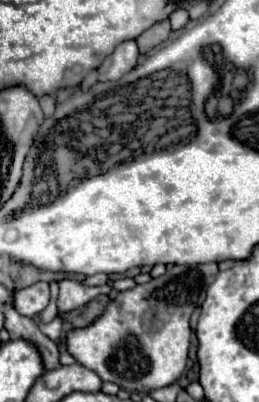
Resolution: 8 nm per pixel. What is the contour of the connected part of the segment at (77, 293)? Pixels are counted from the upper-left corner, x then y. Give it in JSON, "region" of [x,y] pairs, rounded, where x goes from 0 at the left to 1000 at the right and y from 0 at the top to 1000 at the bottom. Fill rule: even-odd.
{"region":[[[236,694],[220,764],[228,764],[228,774],[266,774],[266,769],[328,759],[336,749],[351,749],[375,734],[421,731],[429,719],[417,709],[347,714],[320,709],[297,694]]]}

